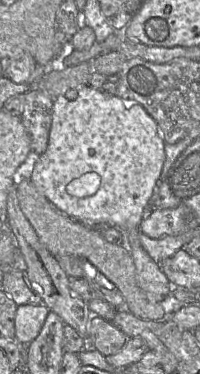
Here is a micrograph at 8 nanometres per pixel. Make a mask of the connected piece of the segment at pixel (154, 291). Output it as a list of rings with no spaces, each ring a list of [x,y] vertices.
[[[91,85],[77,88],[78,97],[69,100],[60,95],[53,101],[52,124],[48,147],[38,155],[31,150],[20,176],[27,176],[48,201],[60,212],[86,226],[112,225],[125,236],[132,255],[139,287],[152,302],[166,302],[172,294],[172,284],[161,269],[143,249],[139,241],[140,224],[150,211],[152,198],[160,181],[165,162],[165,142],[160,128],[146,109],[135,100],[107,94]]]

